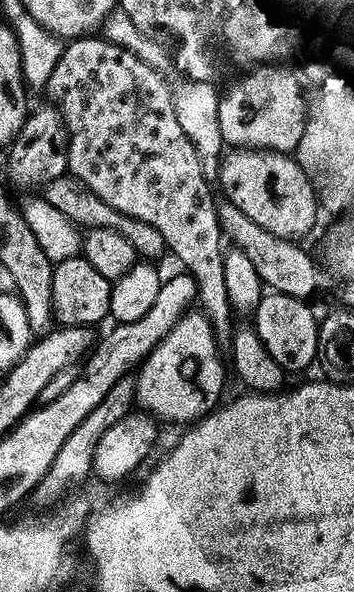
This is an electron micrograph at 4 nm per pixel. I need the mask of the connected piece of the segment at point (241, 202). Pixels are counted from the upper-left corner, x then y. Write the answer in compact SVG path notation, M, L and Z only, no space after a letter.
M252 148L227 151L218 165L216 184L219 184L219 186L222 187L222 192L226 195L223 197L225 197L229 203L236 205L236 207L238 207L248 218L252 218L252 222L256 222L256 226L268 230L268 234L276 234L276 238L284 238L285 240L292 240L295 242L305 241L305 236L313 230L314 223L318 220L318 212L320 213L320 200L316 195L316 188L312 183L312 177L309 172L303 170L293 155L284 152L254 151Z

